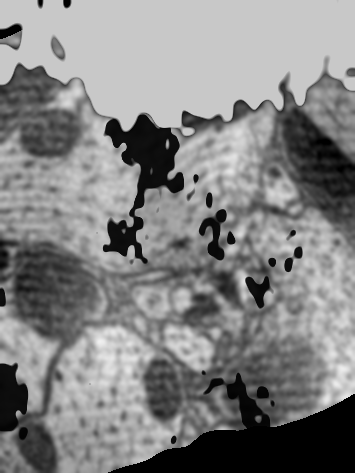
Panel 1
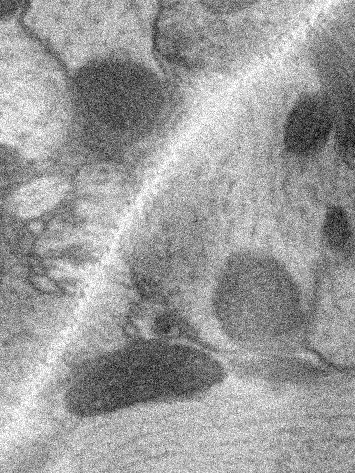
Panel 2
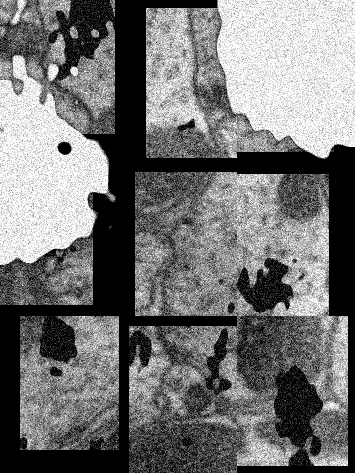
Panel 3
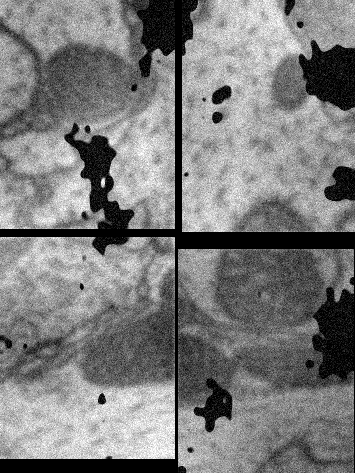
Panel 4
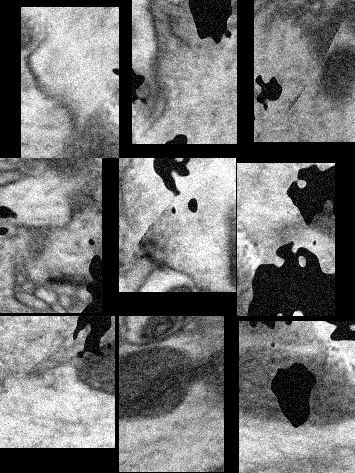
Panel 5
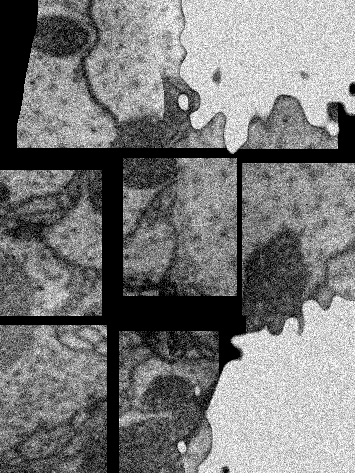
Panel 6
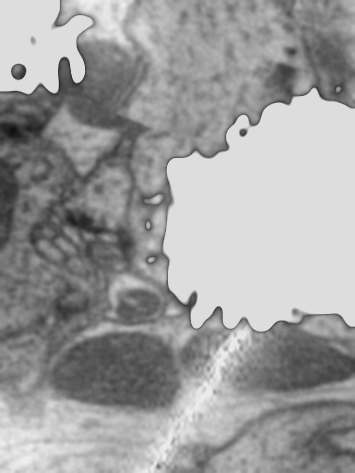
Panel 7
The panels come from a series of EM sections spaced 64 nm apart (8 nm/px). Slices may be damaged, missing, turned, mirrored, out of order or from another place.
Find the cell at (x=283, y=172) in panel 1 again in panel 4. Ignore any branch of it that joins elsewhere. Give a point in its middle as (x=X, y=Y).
(x=167, y=278)

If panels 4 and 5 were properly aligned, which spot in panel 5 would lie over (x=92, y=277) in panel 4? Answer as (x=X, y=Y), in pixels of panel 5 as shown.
(x=56, y=320)

